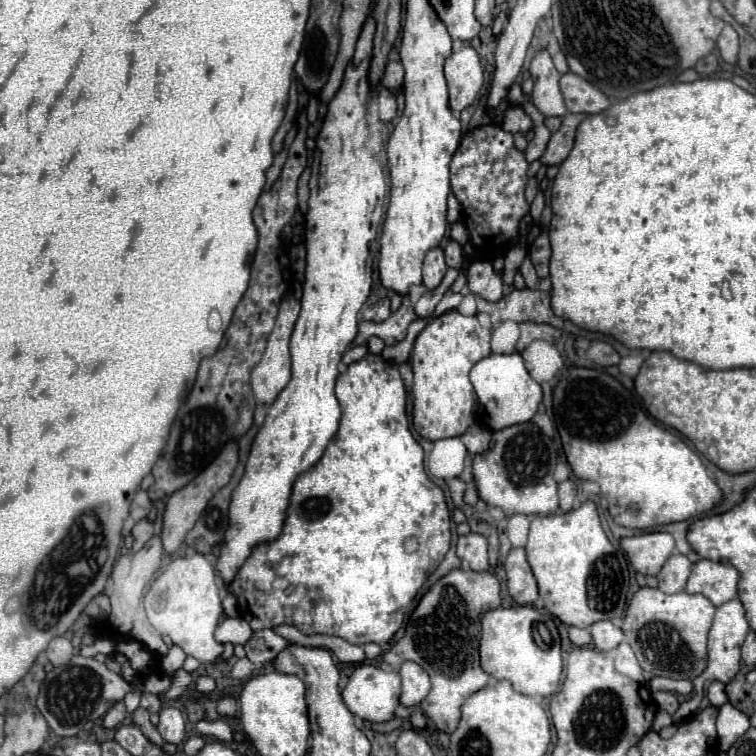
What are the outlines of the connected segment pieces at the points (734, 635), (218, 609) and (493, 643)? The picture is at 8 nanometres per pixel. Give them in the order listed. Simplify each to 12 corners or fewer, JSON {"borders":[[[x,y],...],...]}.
{"borders":[[[741,600],[715,612],[705,680],[727,684],[749,632]],[[175,558],[145,596],[151,626],[201,664],[223,654],[213,564]],[[533,606],[481,618],[481,668],[525,696],[559,690],[553,620]]]}

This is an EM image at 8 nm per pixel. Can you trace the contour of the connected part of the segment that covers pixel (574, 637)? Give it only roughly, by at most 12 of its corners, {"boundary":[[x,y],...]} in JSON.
{"boundary":[[569,628],[569,638],[575,646],[589,646],[589,628]]}

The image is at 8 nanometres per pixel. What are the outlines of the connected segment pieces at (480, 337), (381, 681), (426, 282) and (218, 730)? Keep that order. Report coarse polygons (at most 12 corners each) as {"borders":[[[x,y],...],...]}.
{"borders":[[[445,312],[411,352],[413,426],[461,436],[479,406],[473,364],[491,354],[477,316]],[[353,670],[343,702],[355,716],[387,722],[399,706],[397,672]],[[443,250],[427,252],[423,286],[435,290],[447,272]],[[199,720],[195,730],[221,742],[233,740],[227,720]]]}

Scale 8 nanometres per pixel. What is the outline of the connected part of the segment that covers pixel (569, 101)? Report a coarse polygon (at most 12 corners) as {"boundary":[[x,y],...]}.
{"boundary":[[573,72],[559,86],[567,110],[599,114],[611,104],[603,92]]}

